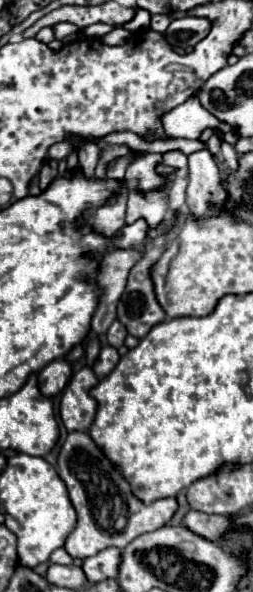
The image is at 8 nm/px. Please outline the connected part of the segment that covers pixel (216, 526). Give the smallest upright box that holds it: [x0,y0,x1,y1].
[183,510,229,542]

